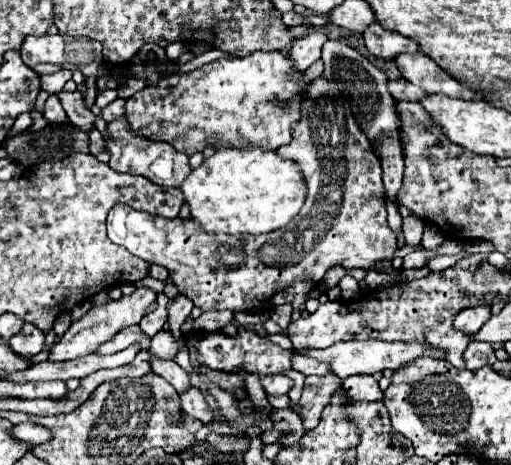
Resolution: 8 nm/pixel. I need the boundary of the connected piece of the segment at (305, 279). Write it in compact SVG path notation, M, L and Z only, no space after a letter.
M319 76L309 84L301 122L293 126L293 142L289 142L289 146L281 146L281 150L277 152L285 160L291 160L299 166L307 184L307 196L301 214L297 214L287 228L279 228L277 232L261 236L207 234L193 220L165 220L161 216L139 212L125 204L117 204L115 208L111 208L107 216L107 234L115 244L125 246L131 254L143 258L145 262L165 266L169 270L169 278L179 288L179 292L187 296L203 312L247 312L271 308L281 300L291 302L295 308L299 308L305 304L307 294L321 282L321 278L331 266L343 266L345 270L375 270L377 262L395 254L397 236L387 224L387 210L383 204L381 186L381 164L373 154L371 142L365 138L365 134L361 134L361 130L357 130L357 124L353 122L353 114L349 110L349 102L343 98L343 94L339 94L333 82Z

